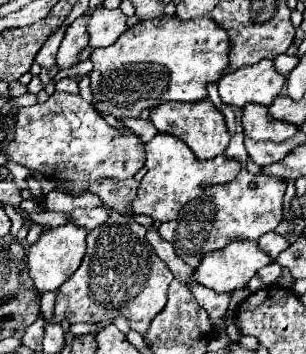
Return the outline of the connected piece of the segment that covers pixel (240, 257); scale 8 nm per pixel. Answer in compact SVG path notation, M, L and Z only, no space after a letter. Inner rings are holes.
M231 242L223 250L207 254L193 278L215 292L233 292L245 288L259 268L271 262L269 254L257 242Z

